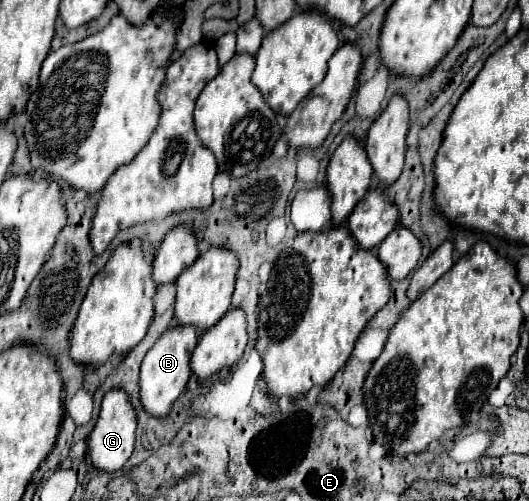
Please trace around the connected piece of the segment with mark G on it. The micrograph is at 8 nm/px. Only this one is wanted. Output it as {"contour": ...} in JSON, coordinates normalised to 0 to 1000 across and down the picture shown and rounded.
{"contour":[[[210,776],[195,792],[187,836],[180,844],[180,856],[168,868],[168,880],[164,880],[164,904],[172,908],[176,928],[195,940],[229,936],[251,904],[255,856],[259,856],[259,832],[255,832],[255,816],[248,816],[248,800],[240,800],[240,784],[233,784],[229,776]]]}

